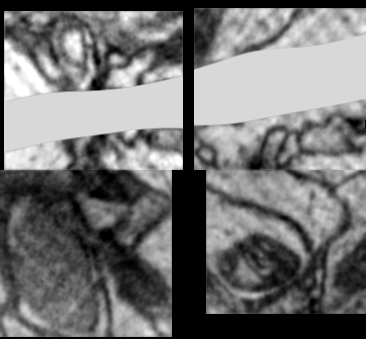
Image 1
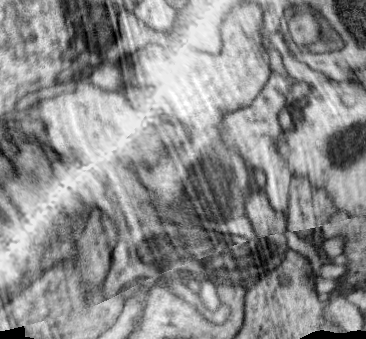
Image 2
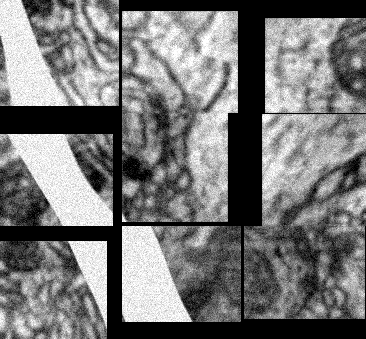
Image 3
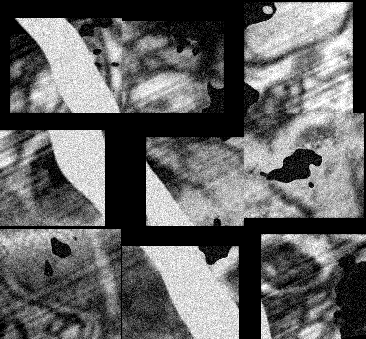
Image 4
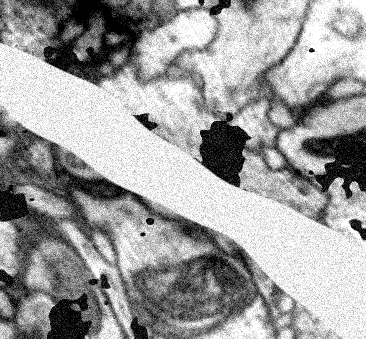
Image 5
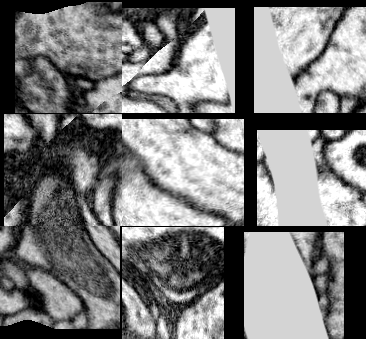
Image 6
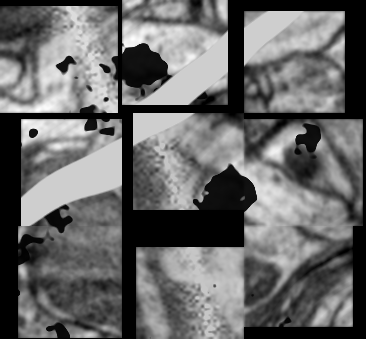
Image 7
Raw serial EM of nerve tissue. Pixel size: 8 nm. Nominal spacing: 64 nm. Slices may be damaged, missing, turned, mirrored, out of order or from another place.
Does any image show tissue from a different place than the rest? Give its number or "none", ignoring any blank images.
3

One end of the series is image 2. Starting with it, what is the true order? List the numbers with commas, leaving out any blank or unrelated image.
2, 5, 6, 1, 4, 7

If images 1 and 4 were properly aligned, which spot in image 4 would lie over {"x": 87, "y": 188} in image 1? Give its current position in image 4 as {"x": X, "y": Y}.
{"x": 37, "y": 201}

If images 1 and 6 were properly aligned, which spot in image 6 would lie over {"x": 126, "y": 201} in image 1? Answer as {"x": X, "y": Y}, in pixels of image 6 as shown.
{"x": 115, "y": 162}

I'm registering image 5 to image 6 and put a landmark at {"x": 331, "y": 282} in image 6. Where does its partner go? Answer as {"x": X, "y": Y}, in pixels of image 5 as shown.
{"x": 287, "y": 325}

